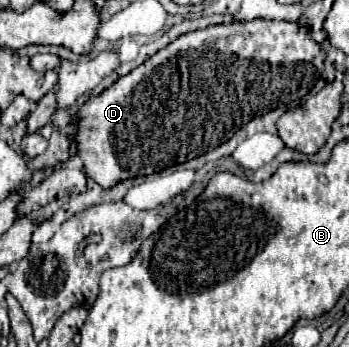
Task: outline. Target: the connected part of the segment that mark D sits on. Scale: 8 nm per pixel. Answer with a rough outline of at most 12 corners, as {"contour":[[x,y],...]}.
{"contour":[[298,21],[212,25],[78,111],[102,187],[212,151],[320,79]]}

